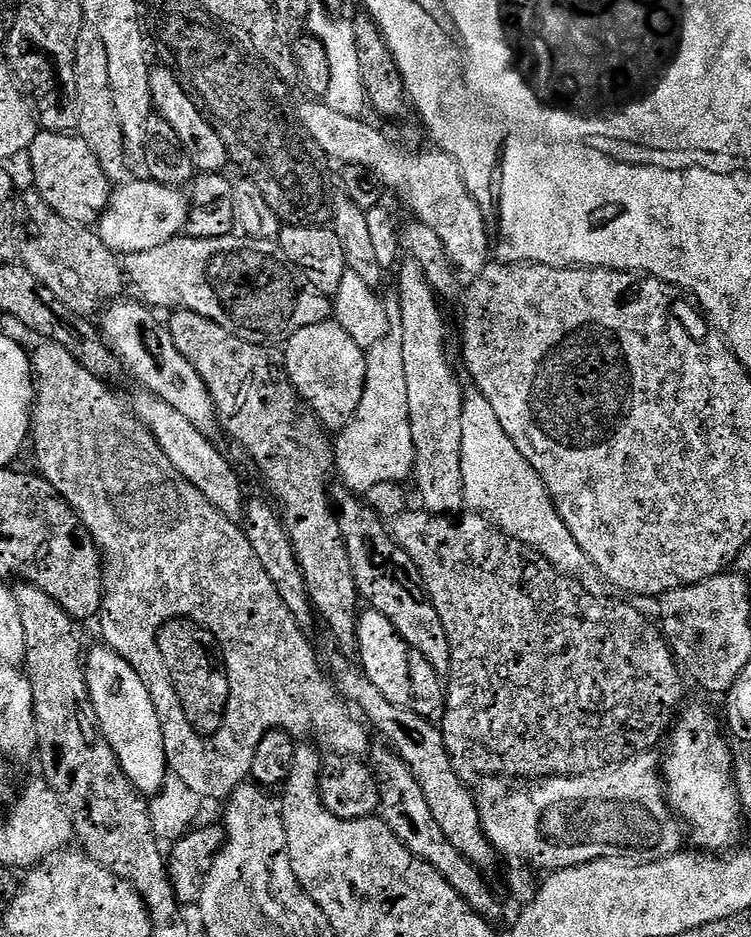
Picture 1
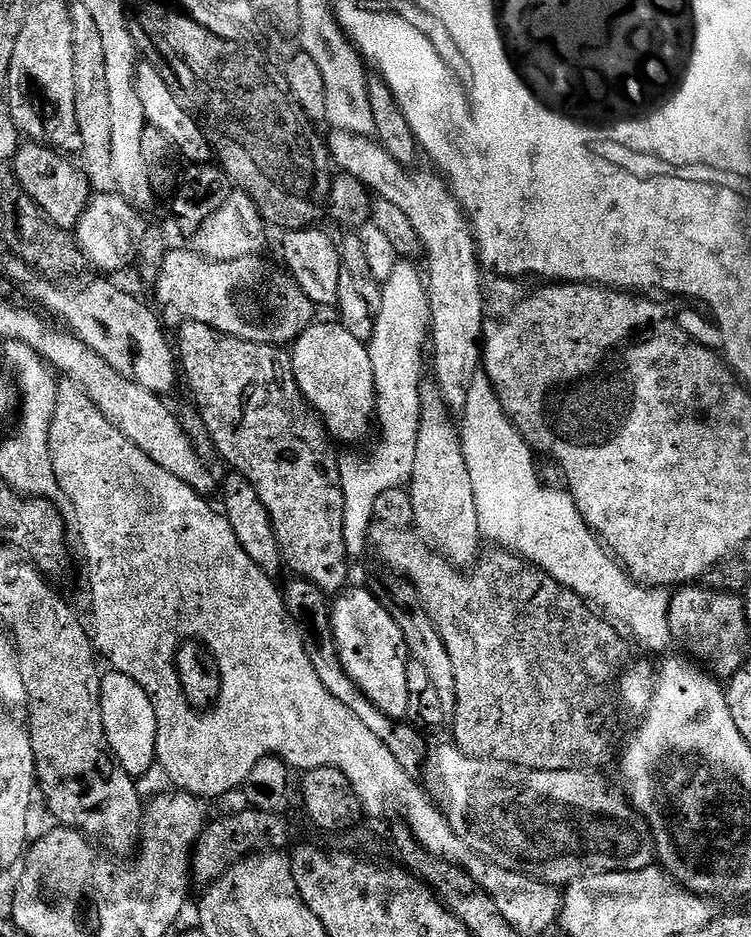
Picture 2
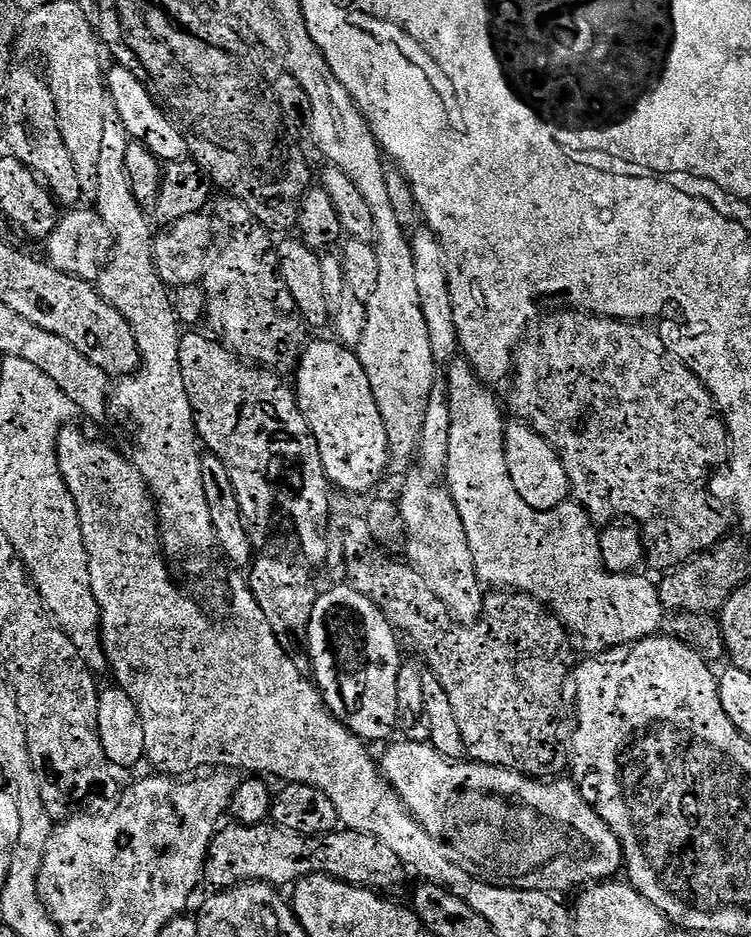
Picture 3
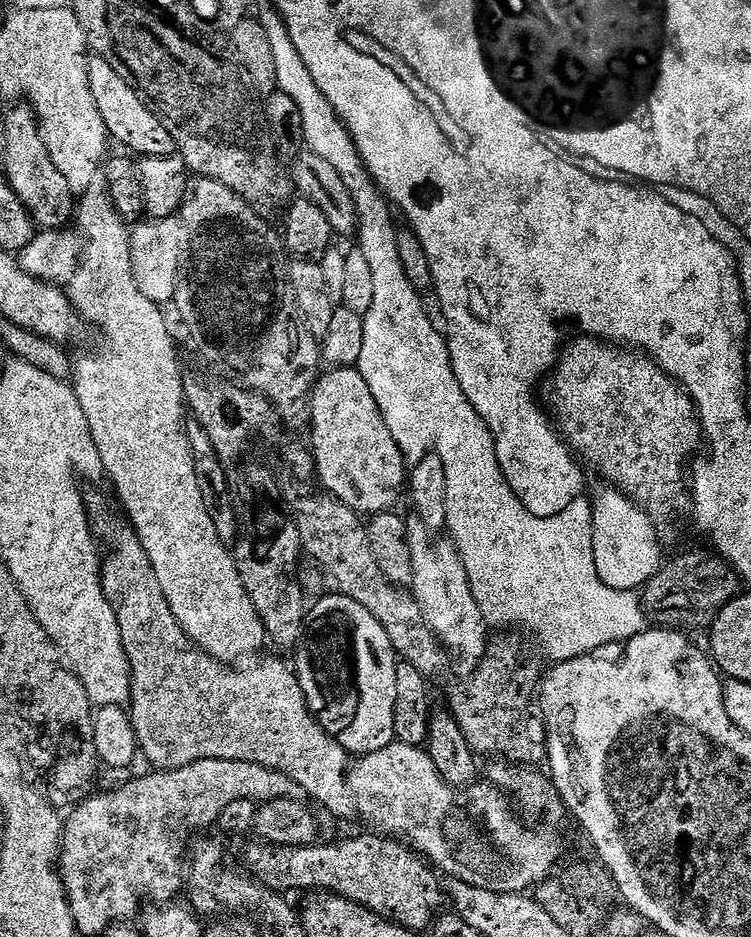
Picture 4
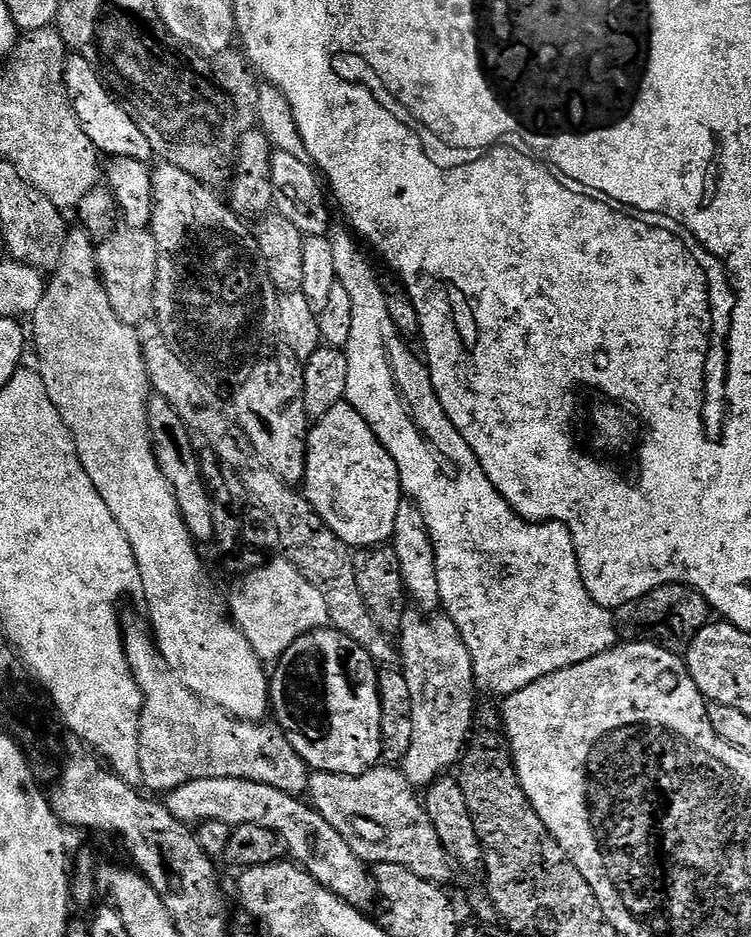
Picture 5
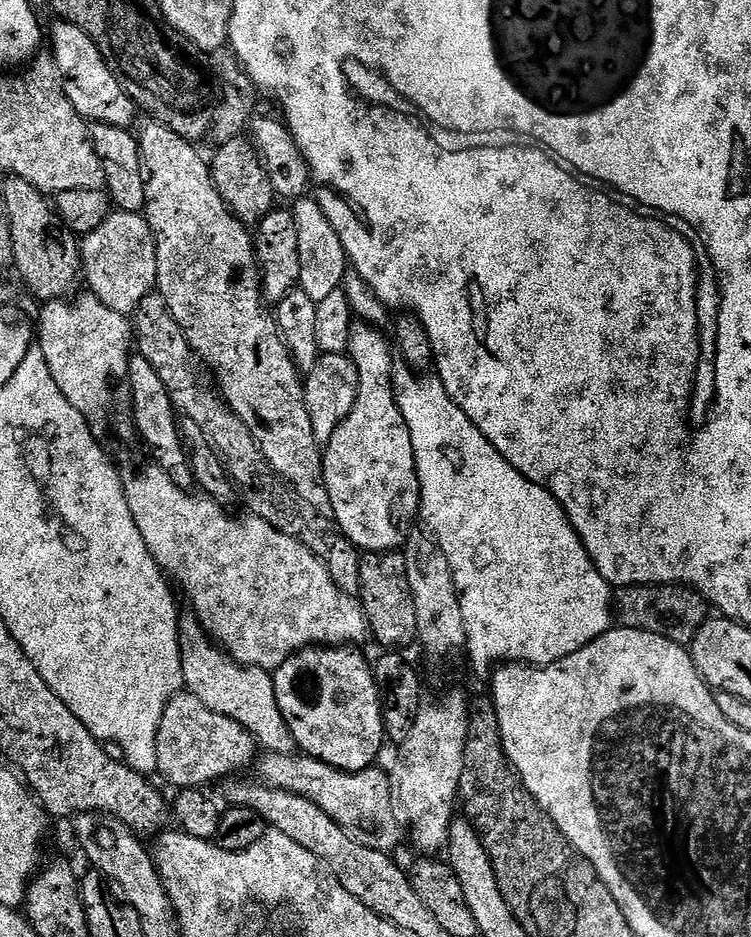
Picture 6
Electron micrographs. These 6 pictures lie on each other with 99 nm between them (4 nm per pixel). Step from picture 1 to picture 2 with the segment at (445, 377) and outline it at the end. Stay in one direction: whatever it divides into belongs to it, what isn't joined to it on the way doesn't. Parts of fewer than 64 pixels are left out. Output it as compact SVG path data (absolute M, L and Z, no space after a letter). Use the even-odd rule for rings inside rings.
M425 391L420 406L420 425L416 435L412 470L406 484L406 491L412 503L412 522L415 531L422 537L424 543L429 549L439 553L441 557L444 555L456 567L453 569L464 570L460 568L465 568L468 570L477 563L478 557L481 555L479 552L482 537L478 530L478 512L474 506L470 474L464 461L464 451L460 449L460 433L457 425L451 424L449 419L451 417L446 413L446 409L440 401L439 392Z

